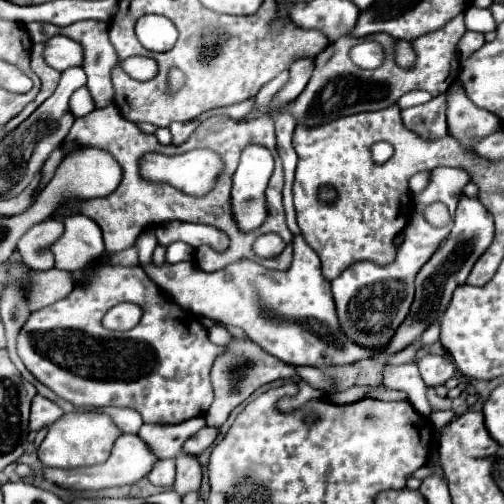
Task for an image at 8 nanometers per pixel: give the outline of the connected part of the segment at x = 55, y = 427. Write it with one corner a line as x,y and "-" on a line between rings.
69,413
55,421
39,445
39,459
47,467
57,469
75,469
85,465
99,465
103,463
113,447
113,441
121,435
115,423
107,415
99,413

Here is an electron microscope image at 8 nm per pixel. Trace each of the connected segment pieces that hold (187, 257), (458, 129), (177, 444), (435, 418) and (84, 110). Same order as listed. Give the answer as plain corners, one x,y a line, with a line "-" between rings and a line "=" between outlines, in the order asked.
173,243
167,247
165,261
175,265
179,261
193,261
193,257
195,257
195,249
189,249
189,245
185,245
185,243
=
461,83
449,89
449,109
447,109
447,125
451,135
465,147
471,147
481,137
497,131
501,127
501,119
477,105
473,105
461,87
=
195,417
177,425
143,425
137,435
149,449
153,449
155,457
173,459
181,453
181,445
203,427
205,419
=
435,411
435,413
429,415
429,419
431,419
431,423
433,423
435,427
443,427
443,425
447,425
453,417
455,417
453,411
=
81,87
81,89
77,89
77,91
71,95
69,109
71,109
71,113
73,113
75,117
83,117
83,115
87,115
87,113
93,111
93,99
91,99
87,87

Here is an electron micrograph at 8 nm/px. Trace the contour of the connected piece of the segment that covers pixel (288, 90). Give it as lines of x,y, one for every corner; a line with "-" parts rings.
311,59
309,61
297,61
297,65
293,69
289,69
289,73
291,73
289,85
285,85
285,89
279,93
277,99
279,101
289,101
291,97
297,97
305,89
305,85
311,77
311,71
313,71
313,61

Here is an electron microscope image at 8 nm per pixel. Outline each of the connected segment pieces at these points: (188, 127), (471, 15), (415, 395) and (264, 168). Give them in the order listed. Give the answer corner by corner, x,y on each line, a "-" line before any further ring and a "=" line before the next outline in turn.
195,119
195,121
189,121
189,123
173,123
169,125
171,129
171,135
173,135
173,145
181,145
189,139
189,135
199,127
201,119
=
474,5
465,11
464,18
467,30
487,33
496,30
497,24
489,9
480,9
=
405,363
405,365
387,365
387,367
383,367
383,385
391,387
391,389
405,391
409,401
411,401
411,405
421,415
427,417
431,413
429,401
425,397
427,385
421,381
417,365
=
251,145
241,153
241,163
233,175
231,191
231,207
239,231
251,233
259,227
261,197
265,197
271,173
273,155
269,153
269,149

